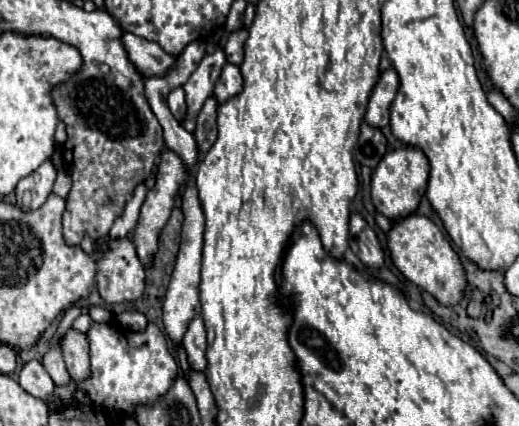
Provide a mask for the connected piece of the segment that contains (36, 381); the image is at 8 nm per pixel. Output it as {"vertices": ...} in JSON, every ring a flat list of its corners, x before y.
{"vertices":[[30,360,22,366,22,370,18,374,18,384,28,394,32,394,34,398,40,398,40,400,46,400,54,390,54,382,48,376,48,372,44,370,40,360]]}

